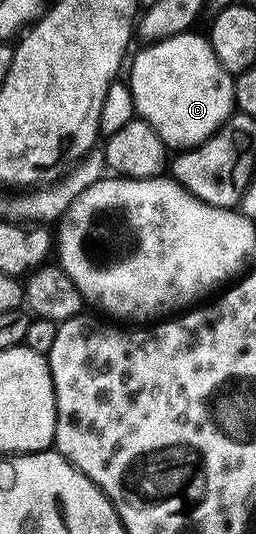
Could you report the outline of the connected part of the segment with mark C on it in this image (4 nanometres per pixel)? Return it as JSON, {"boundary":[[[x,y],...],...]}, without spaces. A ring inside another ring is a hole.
{"boundary":[[[195,32],[144,44],[144,49],[129,61],[136,114],[161,135],[163,144],[171,151],[193,149],[205,143],[236,112],[232,74],[221,67],[210,40]]]}

